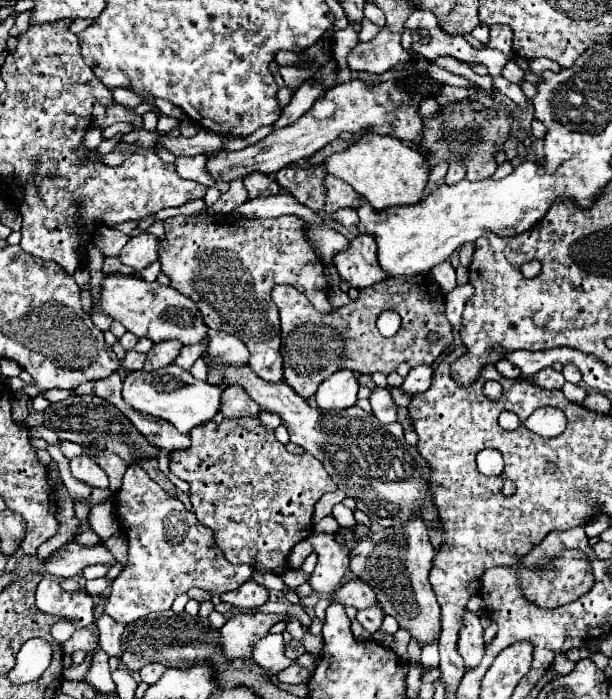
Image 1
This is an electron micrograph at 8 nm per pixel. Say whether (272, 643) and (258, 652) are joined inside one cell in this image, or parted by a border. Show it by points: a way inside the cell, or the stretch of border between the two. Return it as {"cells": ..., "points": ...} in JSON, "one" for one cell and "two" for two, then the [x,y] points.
{"cells":"one","points":[[265,648]]}

